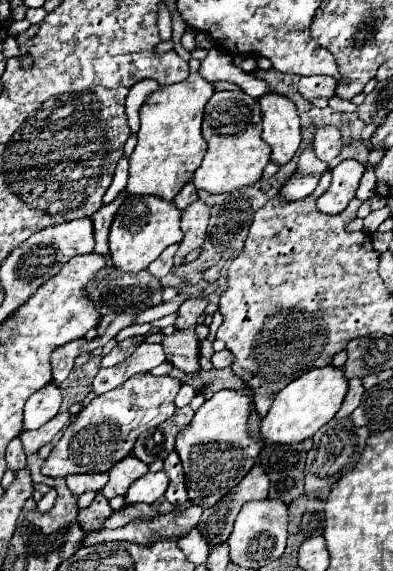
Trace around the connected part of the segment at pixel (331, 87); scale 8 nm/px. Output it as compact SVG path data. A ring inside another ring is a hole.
M302 76L300 78L300 94L304 98L332 98L338 82L330 76Z

